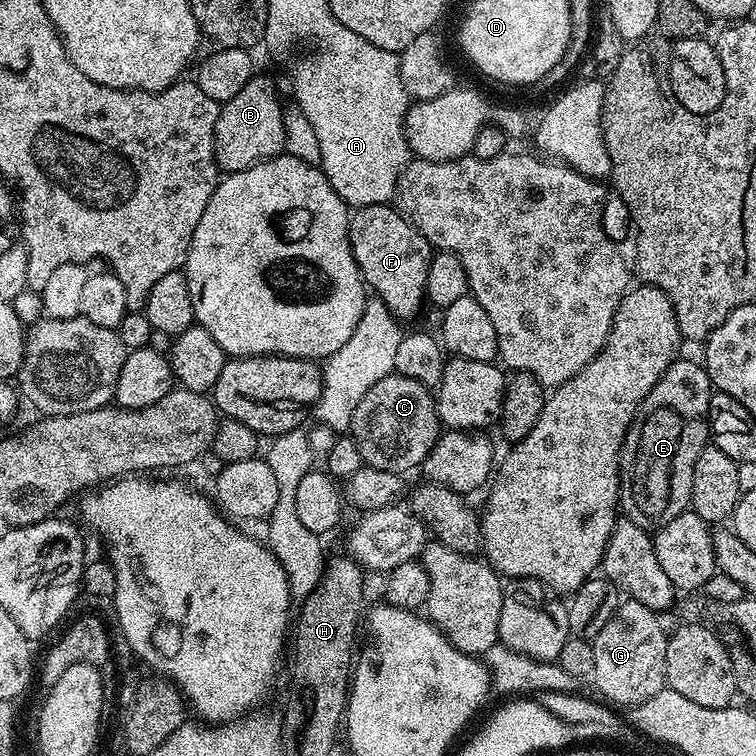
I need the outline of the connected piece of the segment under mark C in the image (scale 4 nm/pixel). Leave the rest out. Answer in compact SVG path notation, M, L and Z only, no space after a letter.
M395 374L382 378L382 382L374 382L374 386L366 390L366 398L362 398L362 402L358 402L358 410L354 410L350 429L352 441L358 446L367 467L401 474L412 472L415 468L417 471L441 434L442 425L440 415L436 413L433 389L422 382L414 382L414 378Z

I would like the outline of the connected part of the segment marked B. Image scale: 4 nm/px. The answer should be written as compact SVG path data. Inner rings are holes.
M260 74L253 75L234 98L220 104L218 122L214 126L214 154L221 173L241 172L264 160L273 160L285 151L284 109L271 78Z

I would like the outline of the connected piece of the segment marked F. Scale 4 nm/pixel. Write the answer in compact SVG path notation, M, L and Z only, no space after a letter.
M375 204L374 206L362 206L351 213L348 221L348 237L356 265L360 268L360 275L364 277L365 285L371 291L372 288L376 291L373 292L375 299L386 302L388 309L401 322L407 322L411 316L418 315L420 307L425 307L426 304L428 294L426 278L434 255L434 249L426 242L424 235L406 217L400 215L395 207L388 204Z

